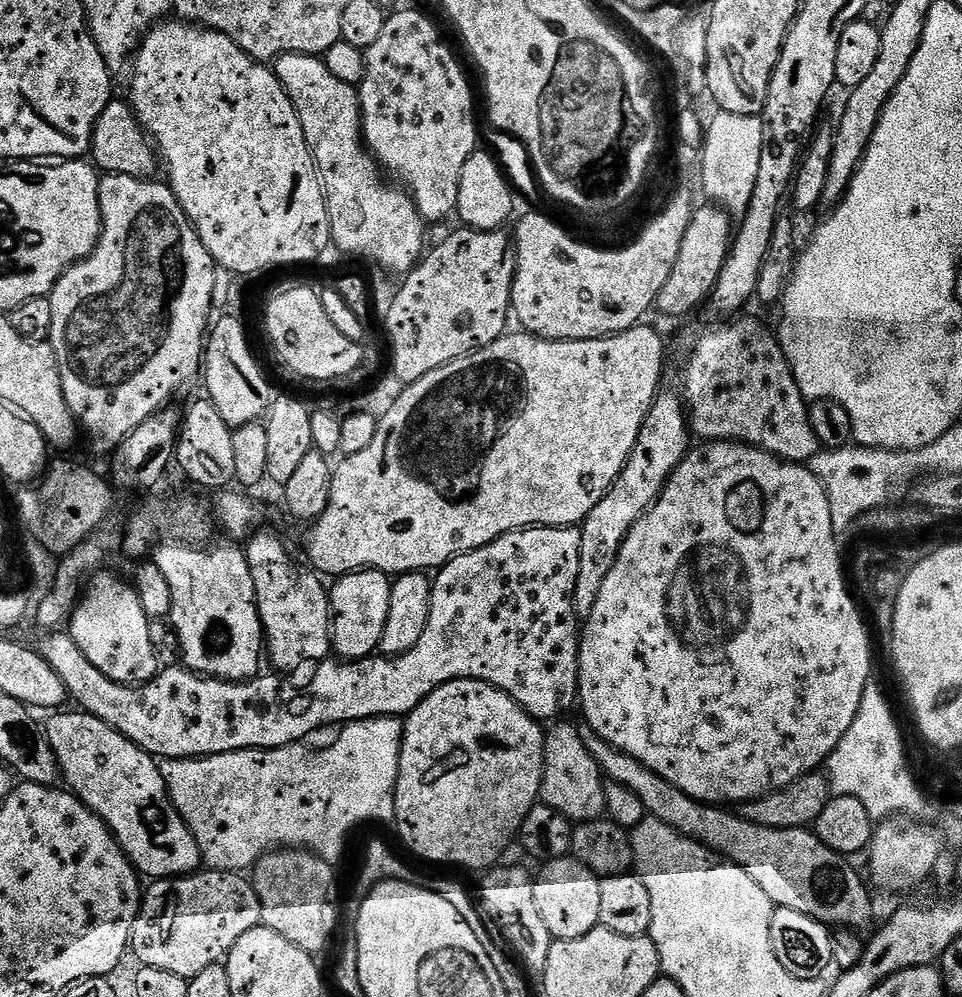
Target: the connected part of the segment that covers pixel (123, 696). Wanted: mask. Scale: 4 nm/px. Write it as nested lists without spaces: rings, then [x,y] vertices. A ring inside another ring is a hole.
[[[537,526],[534,528],[522,528],[518,532],[504,532],[498,537],[497,540],[495,540],[494,542],[490,542],[486,546],[476,548],[473,552],[464,552],[460,556],[455,556],[454,559],[449,560],[443,568],[439,569],[439,571],[435,573],[434,579],[432,580],[432,605],[430,606],[430,618],[426,622],[426,630],[422,634],[422,638],[418,638],[418,642],[413,646],[413,648],[411,648],[410,650],[406,650],[400,656],[394,657],[386,656],[383,654],[373,654],[371,656],[367,656],[366,658],[362,658],[361,660],[342,660],[339,658],[329,658],[327,660],[319,661],[319,663],[315,665],[316,673],[314,673],[313,676],[309,678],[308,685],[306,685],[305,688],[295,688],[295,686],[292,685],[290,681],[288,681],[291,679],[285,678],[283,675],[280,674],[272,674],[276,676],[256,676],[253,678],[253,680],[242,681],[241,684],[231,684],[231,682],[228,680],[203,680],[202,677],[195,676],[195,674],[192,673],[195,671],[189,670],[187,667],[184,666],[179,666],[180,668],[168,668],[168,666],[161,667],[160,671],[157,672],[151,680],[143,681],[135,686],[131,684],[120,684],[117,680],[112,680],[106,674],[102,674],[102,670],[98,670],[98,666],[94,666],[94,662],[90,662],[90,658],[86,658],[86,654],[82,654],[82,650],[78,650],[78,646],[74,642],[74,638],[71,636],[71,634],[49,635],[52,637],[50,637],[48,640],[48,649],[46,649],[46,655],[48,657],[48,661],[52,663],[52,668],[54,669],[54,671],[56,671],[58,675],[60,675],[64,682],[64,685],[68,687],[69,697],[71,697],[73,701],[76,699],[77,702],[80,703],[77,705],[79,705],[79,707],[83,709],[83,711],[90,713],[91,716],[97,716],[98,718],[102,718],[104,722],[109,724],[112,728],[121,732],[123,736],[125,736],[126,738],[130,738],[130,742],[134,742],[137,746],[139,746],[139,748],[141,748],[142,750],[146,750],[150,755],[159,758],[161,761],[199,760],[202,756],[217,756],[218,754],[237,752],[238,750],[246,750],[247,748],[285,748],[285,746],[287,746],[288,744],[299,744],[301,742],[307,741],[306,738],[308,735],[311,734],[311,732],[316,732],[319,730],[319,728],[326,727],[327,724],[336,724],[335,726],[343,726],[345,724],[353,724],[356,720],[369,720],[370,718],[378,718],[379,716],[399,716],[401,718],[404,718],[407,717],[409,712],[415,710],[415,708],[419,706],[421,702],[434,691],[434,689],[436,689],[438,686],[442,686],[446,682],[450,682],[451,680],[481,680],[482,682],[486,682],[490,686],[494,686],[498,690],[502,690],[510,698],[514,698],[514,702],[516,704],[522,705],[522,707],[524,707],[525,710],[528,711],[528,713],[530,713],[533,718],[535,718],[535,720],[541,722],[552,722],[555,721],[557,718],[563,717],[560,715],[562,715],[563,712],[571,706],[571,704],[575,705],[577,703],[578,693],[580,691],[580,638],[582,632],[581,629],[578,627],[578,617],[576,615],[576,611],[574,610],[574,586],[578,582],[578,550],[581,546],[582,538],[580,537],[579,527],[573,526],[571,528],[542,528]]]

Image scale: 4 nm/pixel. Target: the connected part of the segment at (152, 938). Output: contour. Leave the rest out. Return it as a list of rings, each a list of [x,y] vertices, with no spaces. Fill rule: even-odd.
[[[197,870],[186,876],[153,880],[147,885],[140,902],[140,913],[134,922],[131,955],[137,956],[143,967],[154,970],[170,970],[183,980],[193,980],[206,966],[221,963],[229,950],[250,930],[261,927],[262,906],[258,902],[256,889],[251,879],[235,872],[217,872],[215,870]]]

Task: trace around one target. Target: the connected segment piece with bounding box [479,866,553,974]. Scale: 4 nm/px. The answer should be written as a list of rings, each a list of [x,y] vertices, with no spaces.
[[[493,867],[483,873],[484,881],[480,884],[481,897],[479,896],[483,911],[487,915],[488,912],[492,915],[491,923],[493,925],[496,923],[500,927],[499,935],[518,957],[519,963],[529,973],[532,971],[542,974],[546,970],[546,958],[550,958],[550,946],[553,939],[550,930],[546,930],[546,922],[542,922],[542,914],[538,910],[538,905],[534,903],[533,873],[531,871],[528,873],[524,868],[500,867]]]

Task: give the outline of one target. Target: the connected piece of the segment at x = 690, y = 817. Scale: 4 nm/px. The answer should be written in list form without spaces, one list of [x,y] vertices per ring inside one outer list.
[[[581,727],[580,737],[586,742],[586,750],[590,750],[594,762],[598,762],[601,773],[611,783],[626,786],[626,790],[638,794],[651,819],[666,822],[666,826],[678,834],[746,870],[746,874],[766,890],[766,898],[770,898],[776,908],[798,910],[798,914],[806,914],[836,928],[864,930],[871,922],[872,896],[868,893],[866,880],[864,885],[863,878],[848,865],[851,863],[827,848],[816,837],[815,831],[807,828],[770,830],[766,826],[754,826],[754,822],[746,822],[743,816],[727,807],[703,804],[690,798],[690,794],[654,774],[654,770],[638,762],[638,758],[610,746],[610,742],[603,740],[594,729]]]

